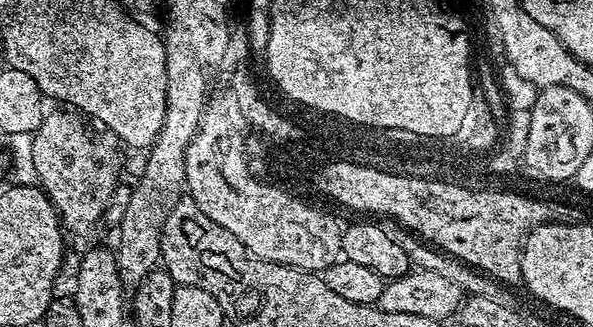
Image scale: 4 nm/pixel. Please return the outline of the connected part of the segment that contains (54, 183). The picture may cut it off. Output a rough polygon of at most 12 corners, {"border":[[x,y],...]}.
{"border":[[74,111],[32,138],[37,184],[87,236],[115,196],[120,145]]}

